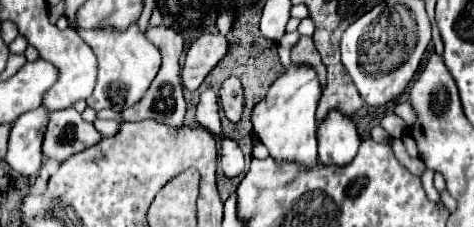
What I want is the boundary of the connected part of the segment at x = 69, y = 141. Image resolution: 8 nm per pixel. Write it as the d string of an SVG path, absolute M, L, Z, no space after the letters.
M75 108L51 112L51 120L45 130L43 152L49 158L65 162L69 156L91 148L103 136L93 124L87 124Z

